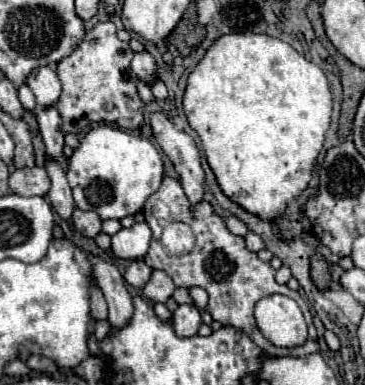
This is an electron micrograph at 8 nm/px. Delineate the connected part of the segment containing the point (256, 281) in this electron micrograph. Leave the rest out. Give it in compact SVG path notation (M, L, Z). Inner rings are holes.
M165 176L163 182L161 182L161 188L153 196L147 198L147 202L143 206L143 214L145 214L145 222L149 224L149 228L153 232L151 248L149 248L149 252L145 254L143 260L151 268L165 270L171 276L171 280L175 282L175 286L179 286L179 288L201 286L203 290L207 290L207 294L209 294L209 314L213 316L215 322L219 322L221 326L233 326L233 328L245 332L261 350L265 350L271 356L307 356L307 354L313 354L313 352L319 350L317 332L315 332L307 302L295 290L289 290L287 286L281 286L281 284L275 282L275 270L271 268L271 264L261 262L257 258L257 254L251 252L245 246L243 236L231 234L225 226L225 220L219 214L215 214L215 210L209 202L201 200L197 204L191 204L189 198L183 192L181 182ZM173 220L189 224L193 228L195 238L197 238L195 248L187 256L171 256L171 254L165 252L165 248L161 244L161 230L163 230L165 224L169 224ZM271 294L287 294L299 304L299 308L301 308L301 312L307 320L307 326L309 326L309 336L307 336L307 342L303 346L277 348L257 328L253 308L263 296L271 296Z

